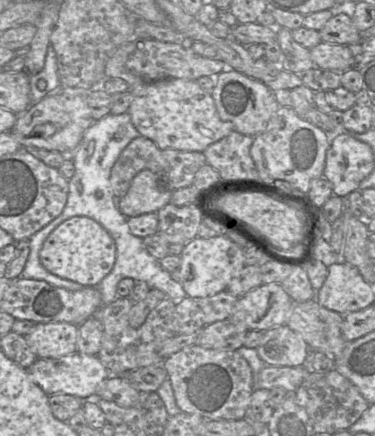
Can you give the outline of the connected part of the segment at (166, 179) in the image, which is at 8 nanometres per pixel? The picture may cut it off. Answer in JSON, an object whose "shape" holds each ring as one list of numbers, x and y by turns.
{"shape":[[140,135,123,149,111,169,112,192,116,199,122,198,127,193,133,178,145,169,152,171,167,190,178,190,190,186,196,172,204,164,206,158,203,152,160,149,152,140]]}

